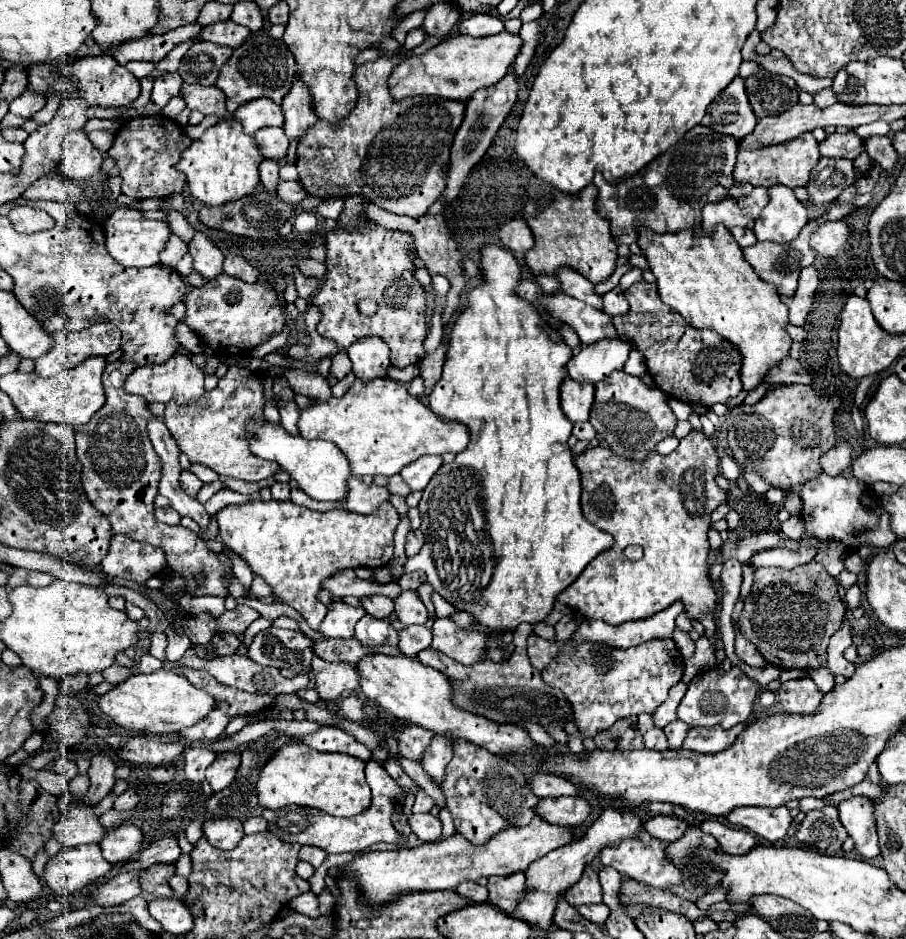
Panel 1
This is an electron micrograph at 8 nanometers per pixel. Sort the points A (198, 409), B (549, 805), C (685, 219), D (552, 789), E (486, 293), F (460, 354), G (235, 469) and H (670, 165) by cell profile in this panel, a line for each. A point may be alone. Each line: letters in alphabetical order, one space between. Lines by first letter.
A G
B
C H
D
E F

